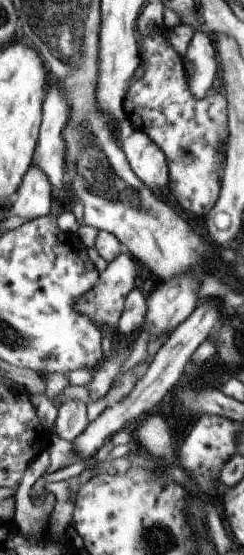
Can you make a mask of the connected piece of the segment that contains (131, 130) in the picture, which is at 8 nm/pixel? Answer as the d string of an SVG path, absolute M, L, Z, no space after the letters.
M128 119L118 126L118 130L125 154L137 176L155 190L169 187L171 174L164 150L145 131L134 128Z

